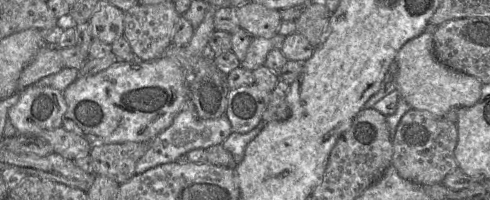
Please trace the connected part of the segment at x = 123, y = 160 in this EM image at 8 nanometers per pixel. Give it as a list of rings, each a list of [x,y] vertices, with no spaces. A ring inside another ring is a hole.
[[[136,141],[92,146],[89,155],[93,173],[107,176],[119,184],[127,182],[136,175],[136,164],[150,144],[151,141]]]

